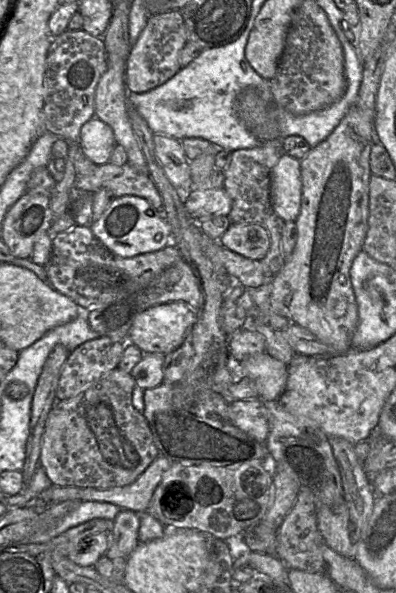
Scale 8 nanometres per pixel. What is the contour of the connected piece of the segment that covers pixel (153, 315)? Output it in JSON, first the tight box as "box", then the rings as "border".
{"box":[127,302,196,355],"border":[[[183,302],[158,304],[137,315],[127,340],[143,353],[166,355],[182,344],[196,317],[196,311]]]}

